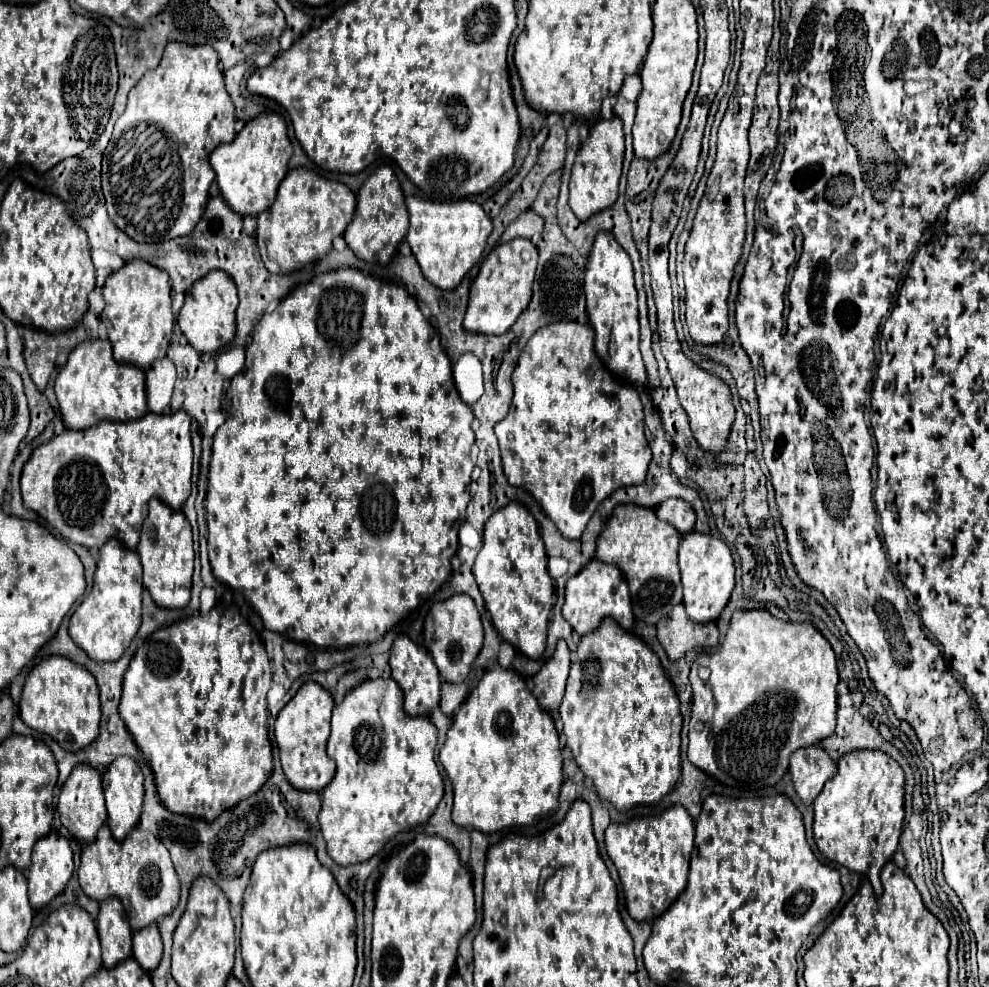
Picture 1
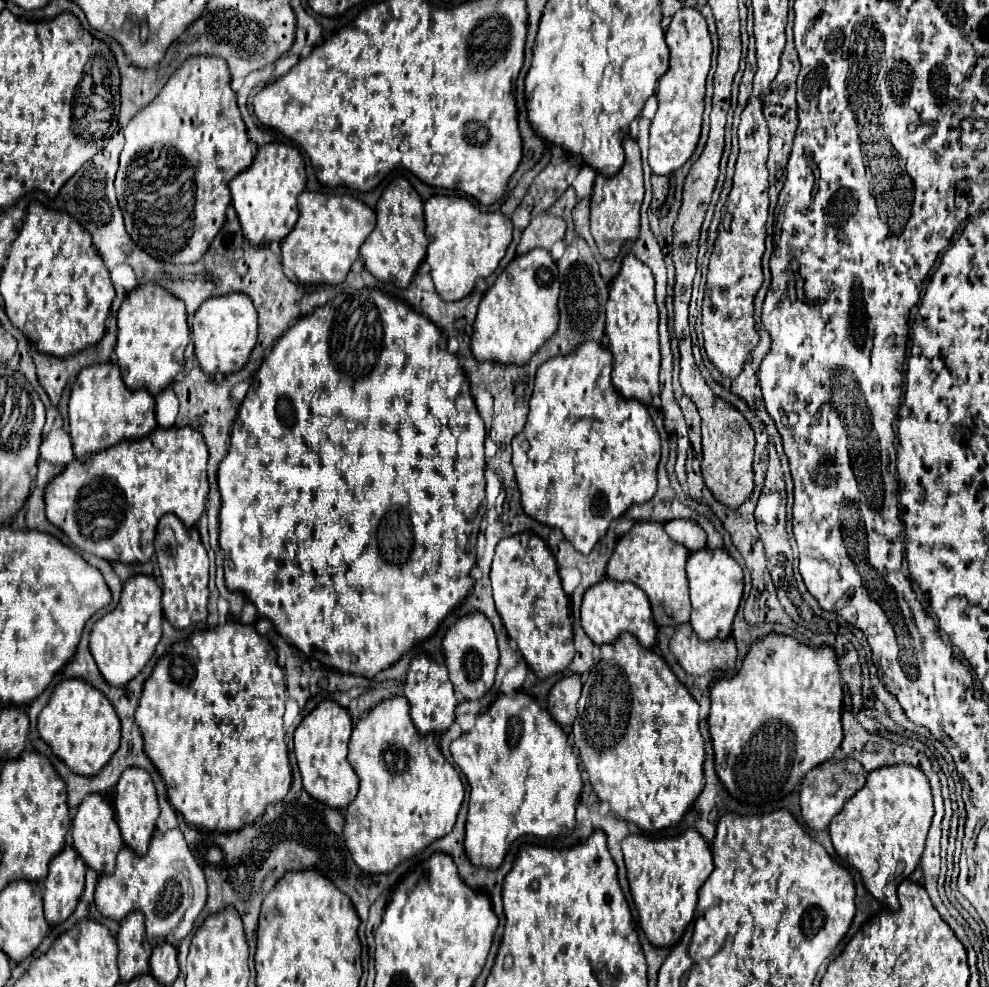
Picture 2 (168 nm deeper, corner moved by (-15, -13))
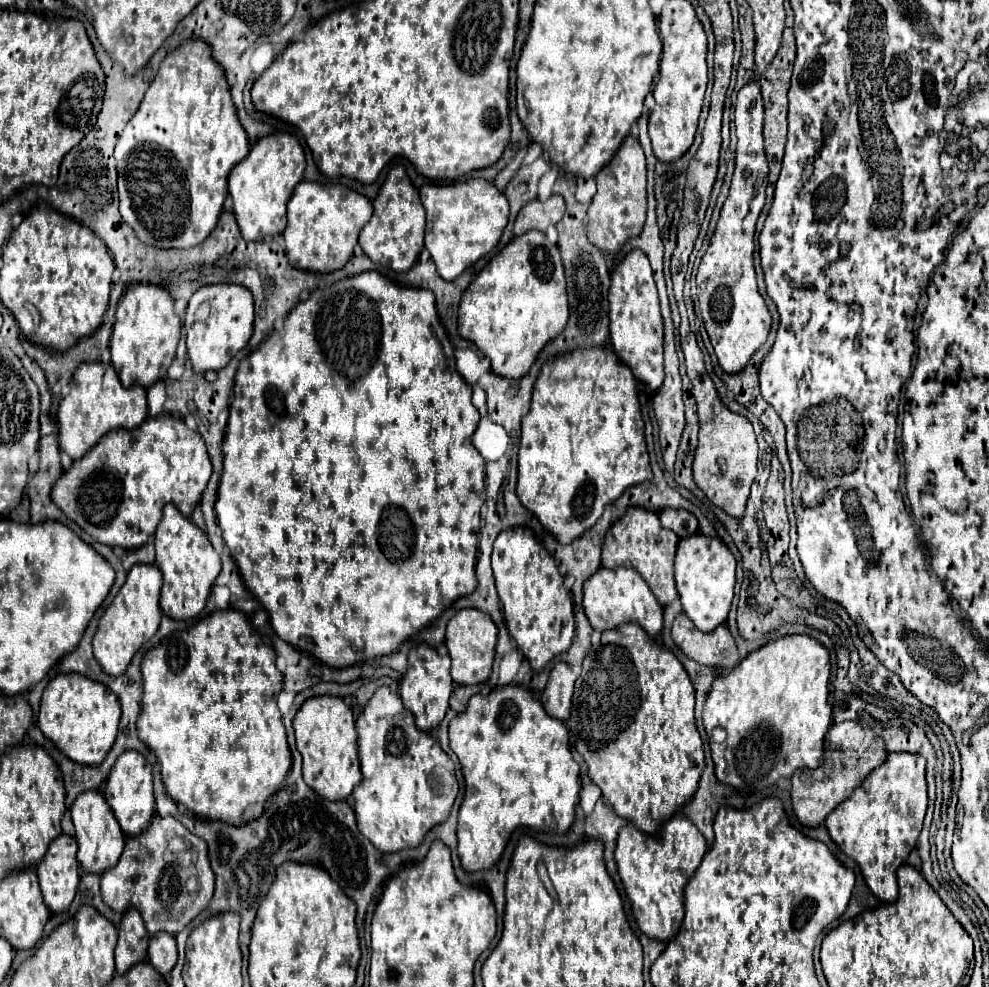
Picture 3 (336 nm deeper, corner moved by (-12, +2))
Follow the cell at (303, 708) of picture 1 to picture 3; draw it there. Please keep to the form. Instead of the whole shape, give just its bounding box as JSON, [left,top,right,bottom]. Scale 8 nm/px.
[293,696,361,800]

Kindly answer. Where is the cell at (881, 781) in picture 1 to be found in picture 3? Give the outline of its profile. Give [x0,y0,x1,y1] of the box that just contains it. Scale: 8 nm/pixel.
[825,752,925,902]

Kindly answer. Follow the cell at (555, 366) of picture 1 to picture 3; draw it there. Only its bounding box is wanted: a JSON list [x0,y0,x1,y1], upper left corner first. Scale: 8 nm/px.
[517,348,653,544]

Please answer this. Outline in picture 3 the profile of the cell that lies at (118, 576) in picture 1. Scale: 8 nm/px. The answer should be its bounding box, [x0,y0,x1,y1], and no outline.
[93,564,163,676]

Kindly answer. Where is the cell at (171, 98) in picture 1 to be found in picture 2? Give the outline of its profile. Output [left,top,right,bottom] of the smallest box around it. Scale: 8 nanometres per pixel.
[116,57,254,261]

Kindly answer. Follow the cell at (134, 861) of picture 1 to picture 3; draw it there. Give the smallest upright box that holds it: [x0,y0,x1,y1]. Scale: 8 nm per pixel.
[101,816,215,936]

